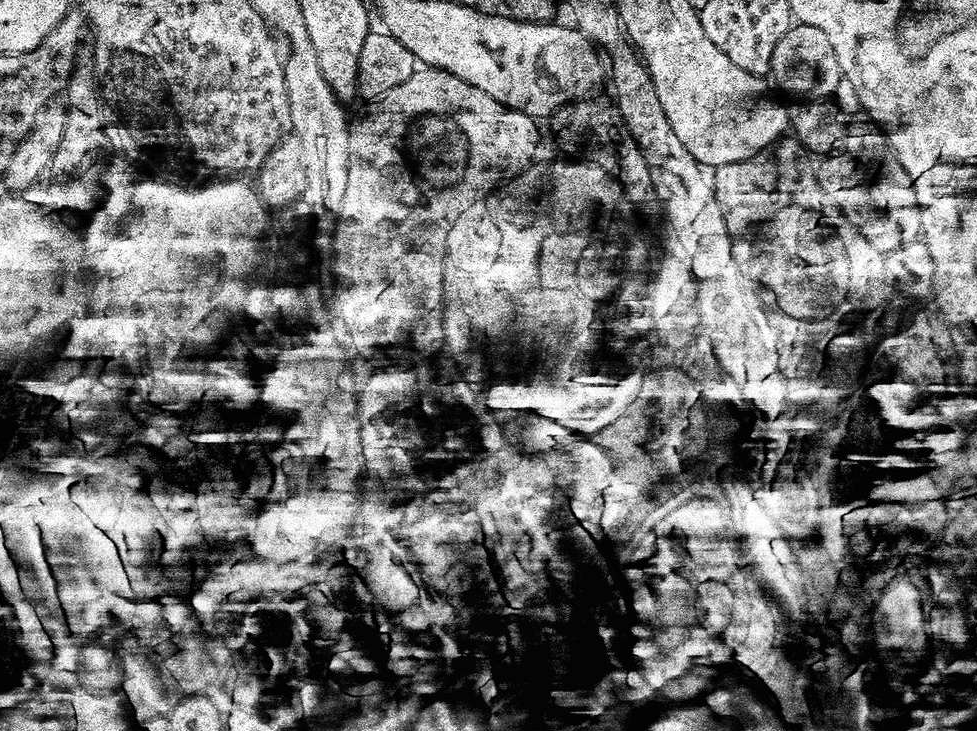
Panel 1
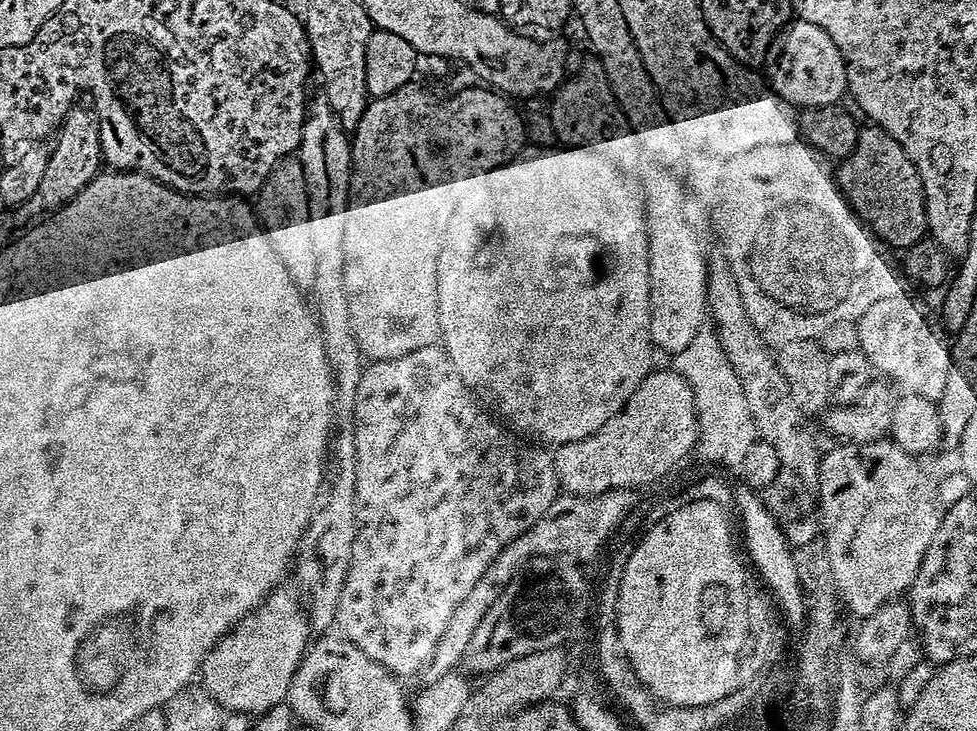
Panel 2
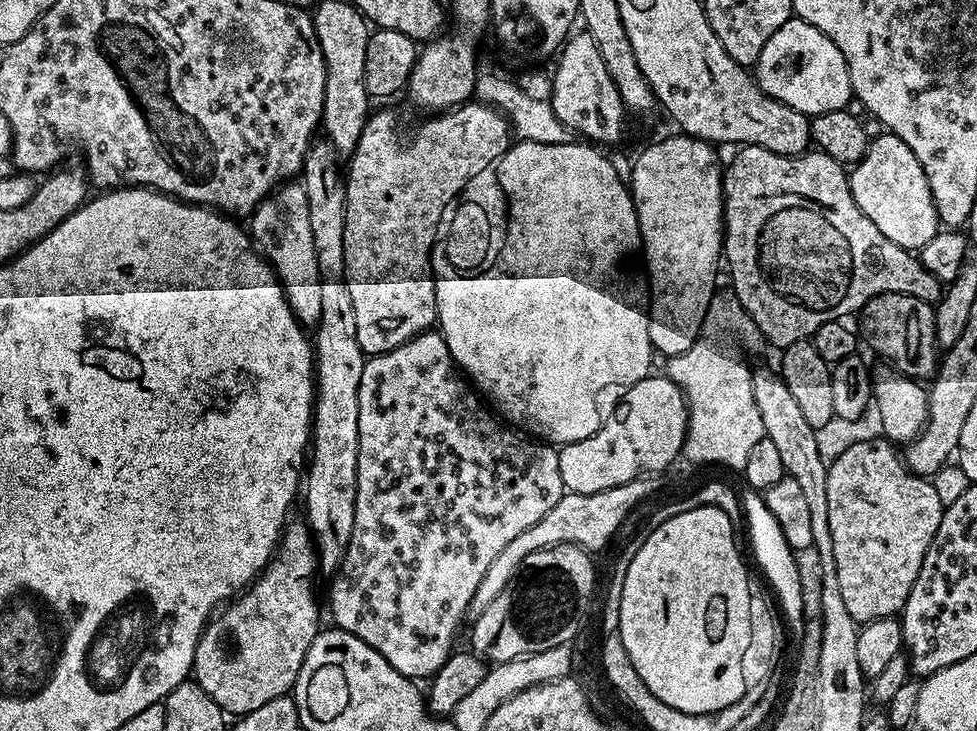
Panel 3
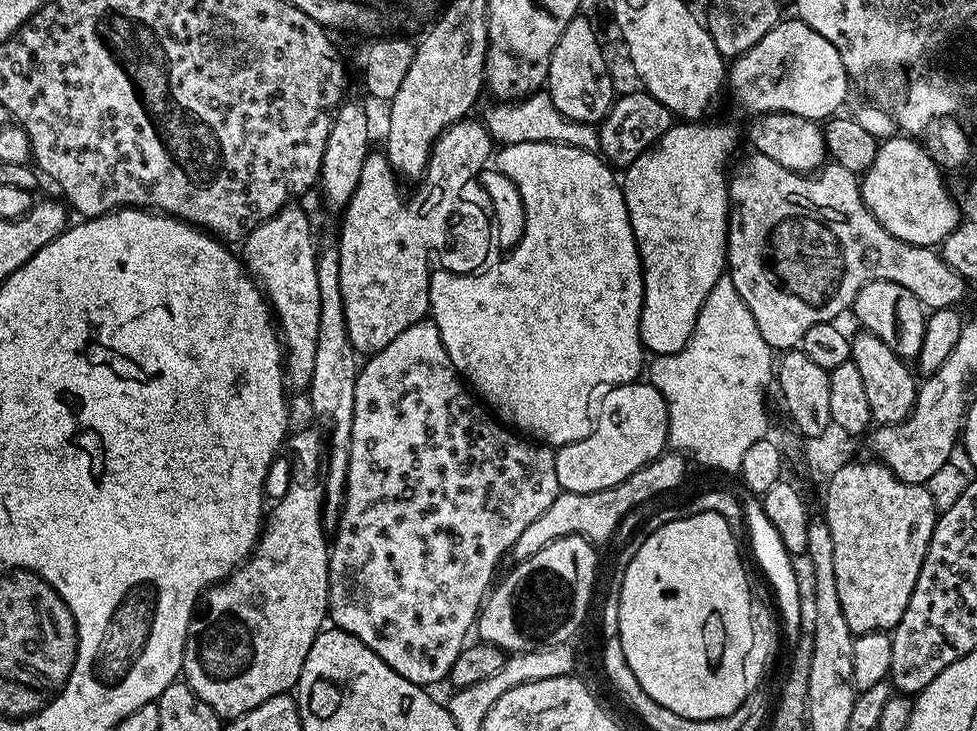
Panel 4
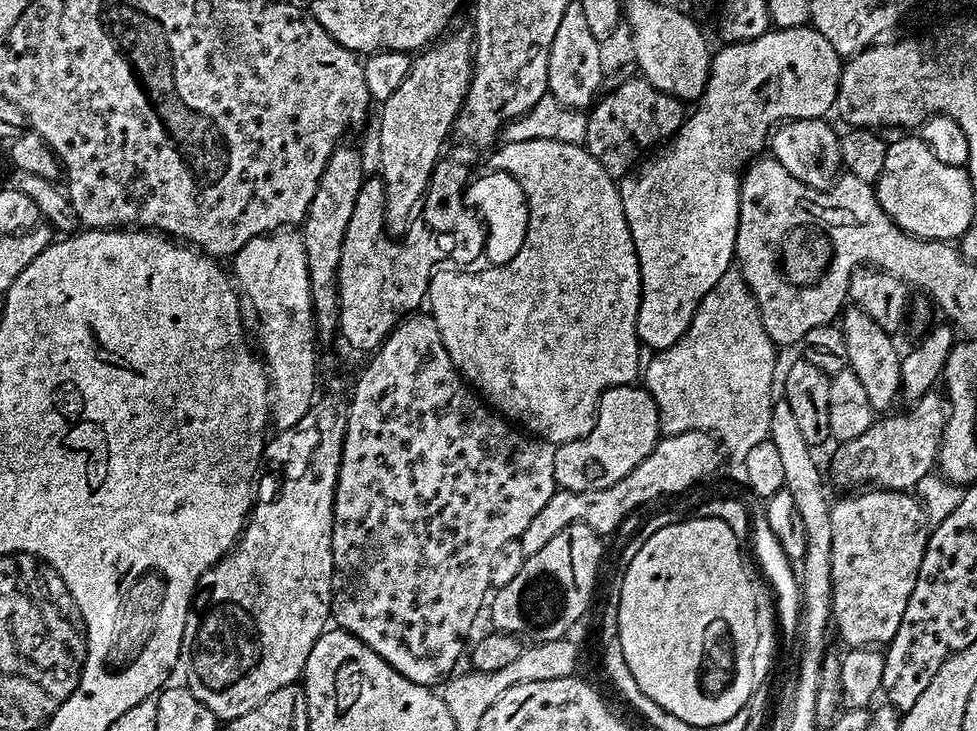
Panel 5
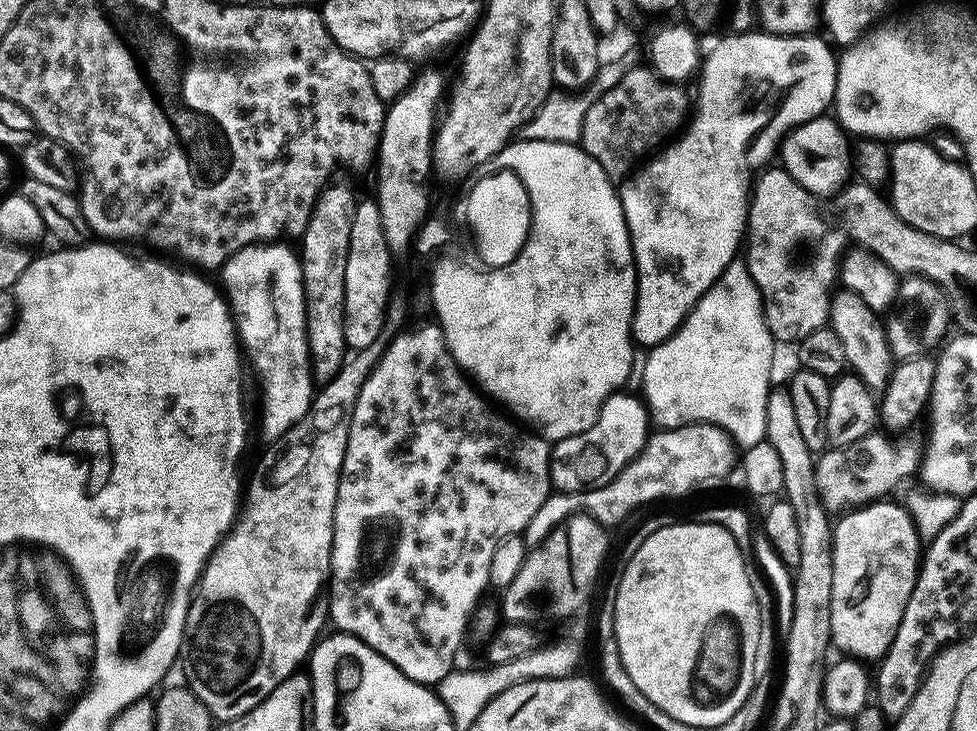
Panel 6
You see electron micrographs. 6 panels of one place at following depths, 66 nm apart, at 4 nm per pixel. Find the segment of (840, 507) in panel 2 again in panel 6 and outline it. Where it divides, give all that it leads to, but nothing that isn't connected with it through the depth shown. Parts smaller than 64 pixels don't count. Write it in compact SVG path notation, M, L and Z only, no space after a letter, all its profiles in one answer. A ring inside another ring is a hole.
M869 502L855 510L849 510L839 517L834 524L834 535L832 537L832 565L834 566L834 578L832 579L832 597L830 598L830 630L832 631L832 644L845 657L856 662L873 660L879 662L884 659L884 655L890 650L894 638L898 634L898 626L902 622L902 614L906 610L906 602L910 602L910 594L916 585L918 575L918 565L922 560L922 538L916 531L916 525L909 516L907 509L899 503L884 504L888 502Z

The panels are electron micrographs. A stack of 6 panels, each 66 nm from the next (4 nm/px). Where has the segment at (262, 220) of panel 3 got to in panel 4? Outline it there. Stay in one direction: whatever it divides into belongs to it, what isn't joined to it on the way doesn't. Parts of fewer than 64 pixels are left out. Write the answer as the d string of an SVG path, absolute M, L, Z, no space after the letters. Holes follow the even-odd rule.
M297 206L283 208L269 220L261 222L254 231L249 232L242 241L242 260L247 271L258 278L278 325L282 343L286 349L286 380L300 390L307 389L314 374L314 350L318 350L318 318L322 314L322 298L318 294L318 244L312 241L312 224L308 216Z

